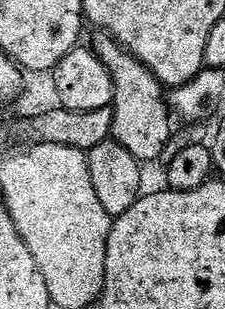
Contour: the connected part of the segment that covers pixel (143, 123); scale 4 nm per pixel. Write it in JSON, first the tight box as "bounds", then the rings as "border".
{"bounds":[91,37,171,165],"border":[[[97,37],[101,39],[97,39],[95,41],[92,40],[91,46],[94,51],[98,55],[98,57],[103,60],[109,67],[110,71],[113,73],[113,84],[115,85],[115,97],[113,98],[113,133],[111,136],[112,142],[118,143],[119,145],[123,145],[123,149],[127,149],[127,153],[131,153],[131,157],[135,157],[137,162],[142,165],[148,165],[149,162],[154,159],[154,161],[160,160],[161,154],[163,153],[163,145],[167,145],[167,141],[169,140],[171,134],[171,126],[169,127],[169,119],[171,120],[171,112],[169,110],[169,105],[167,102],[167,91],[166,88],[161,86],[161,82],[158,81],[157,78],[153,76],[151,73],[151,69],[147,69],[144,67],[139,60],[136,59],[129,51],[126,51],[125,48],[119,46],[114,39],[110,39],[108,37]]]}

